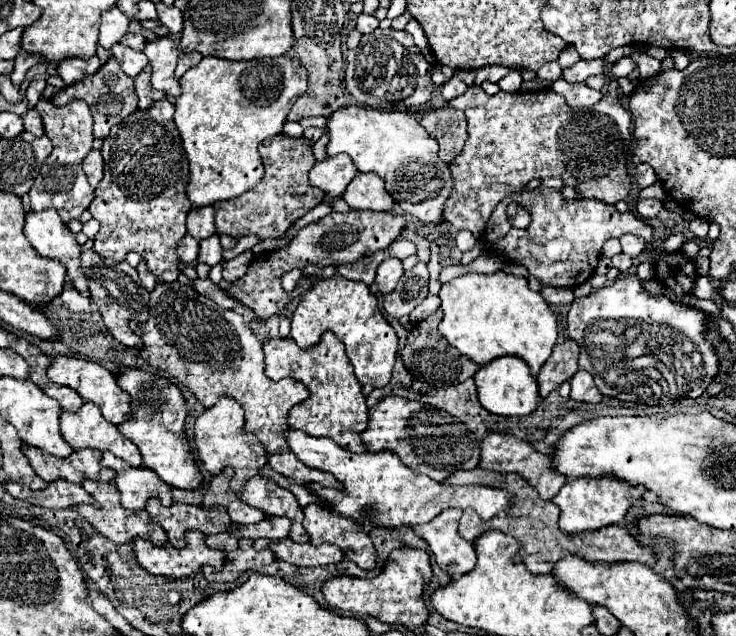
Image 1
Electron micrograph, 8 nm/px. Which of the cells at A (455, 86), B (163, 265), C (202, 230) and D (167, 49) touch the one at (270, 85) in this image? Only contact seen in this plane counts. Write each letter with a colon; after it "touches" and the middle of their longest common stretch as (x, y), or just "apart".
A: apart
B: touches (185, 155)
C: touches (203, 206)
D: touches (180, 89)

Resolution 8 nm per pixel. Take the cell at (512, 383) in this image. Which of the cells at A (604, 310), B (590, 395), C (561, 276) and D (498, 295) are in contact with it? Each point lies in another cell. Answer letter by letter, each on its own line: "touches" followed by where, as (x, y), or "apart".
A: apart
B: apart
C: apart
D: touches (515, 358)

